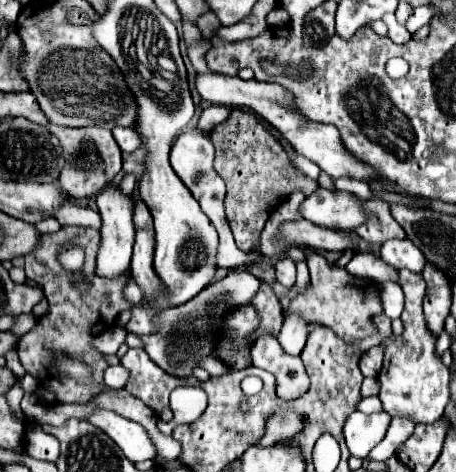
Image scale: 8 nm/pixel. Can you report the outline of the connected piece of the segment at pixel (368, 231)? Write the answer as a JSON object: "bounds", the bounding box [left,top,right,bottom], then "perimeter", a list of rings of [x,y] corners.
{"bounds":[355,200,407,244],"perimeter":[[[369,200],[369,208],[373,208],[373,214],[377,220],[369,220],[369,224],[363,224],[361,228],[355,228],[357,236],[367,240],[369,244],[383,244],[387,240],[407,240],[405,230],[393,220],[389,212],[389,202],[383,200]]]}

